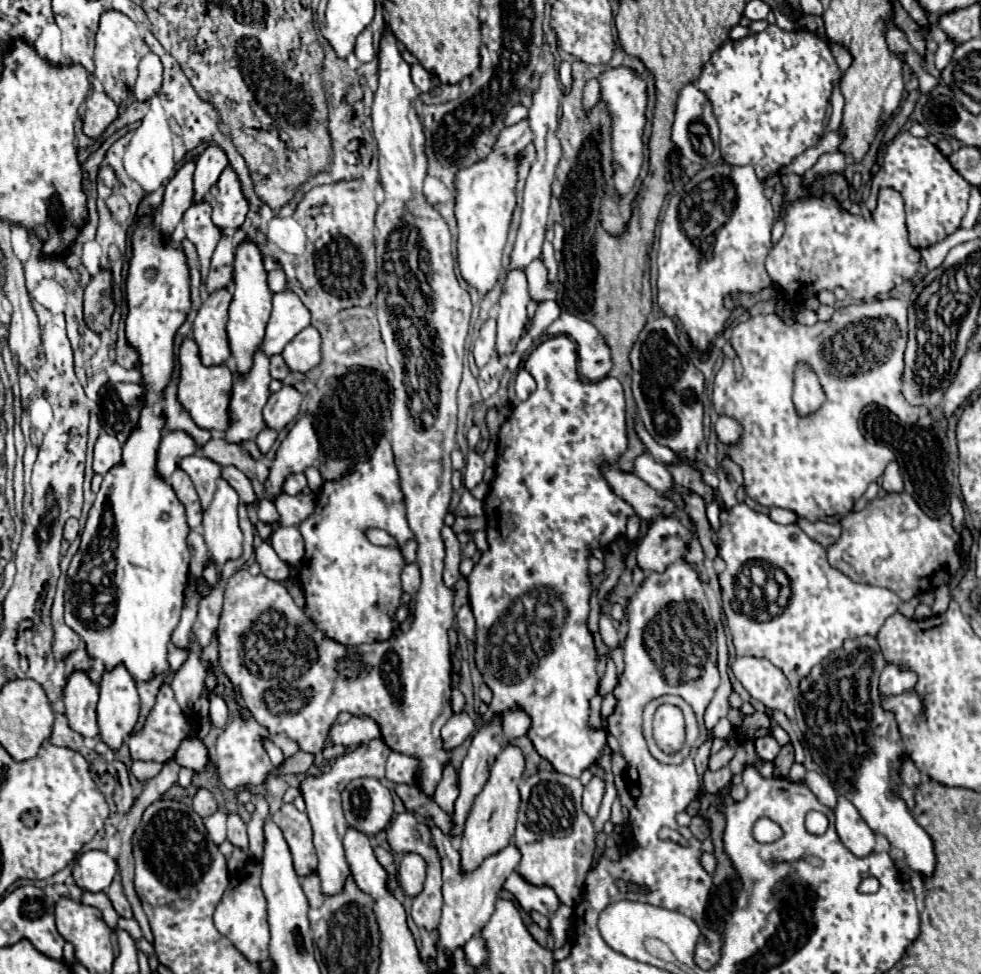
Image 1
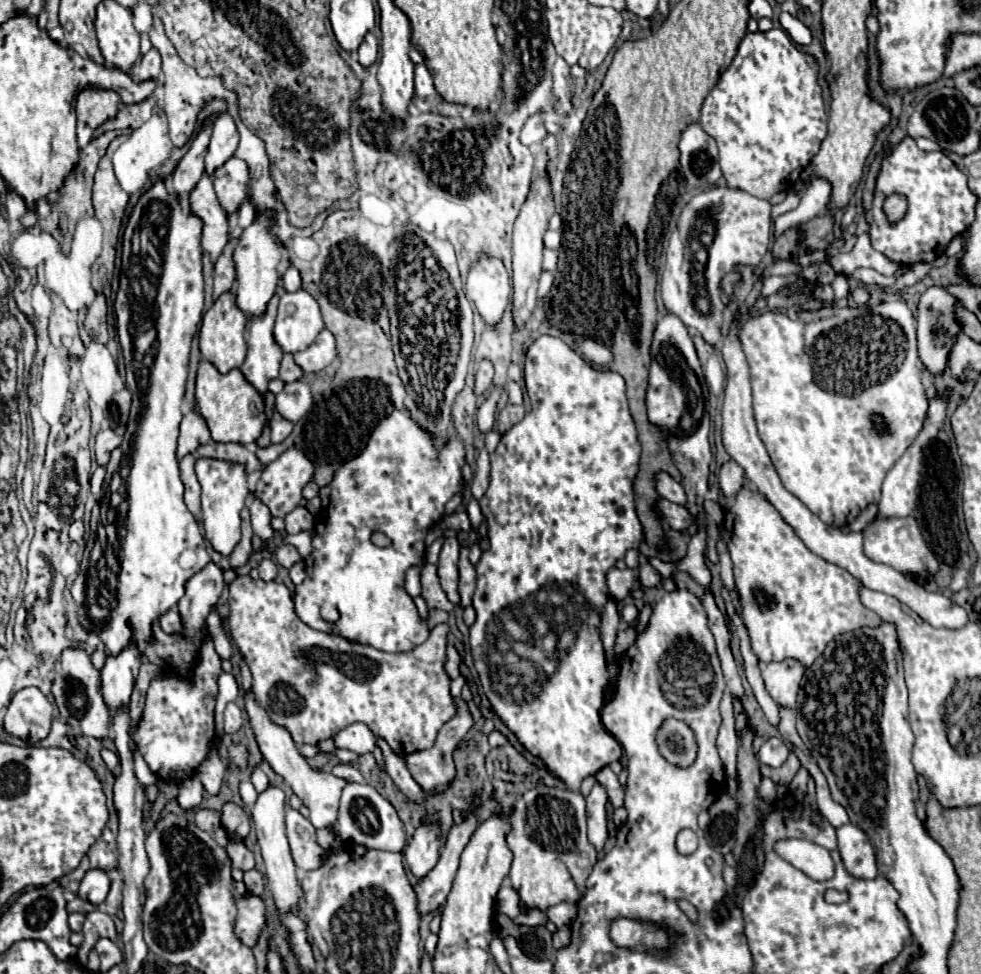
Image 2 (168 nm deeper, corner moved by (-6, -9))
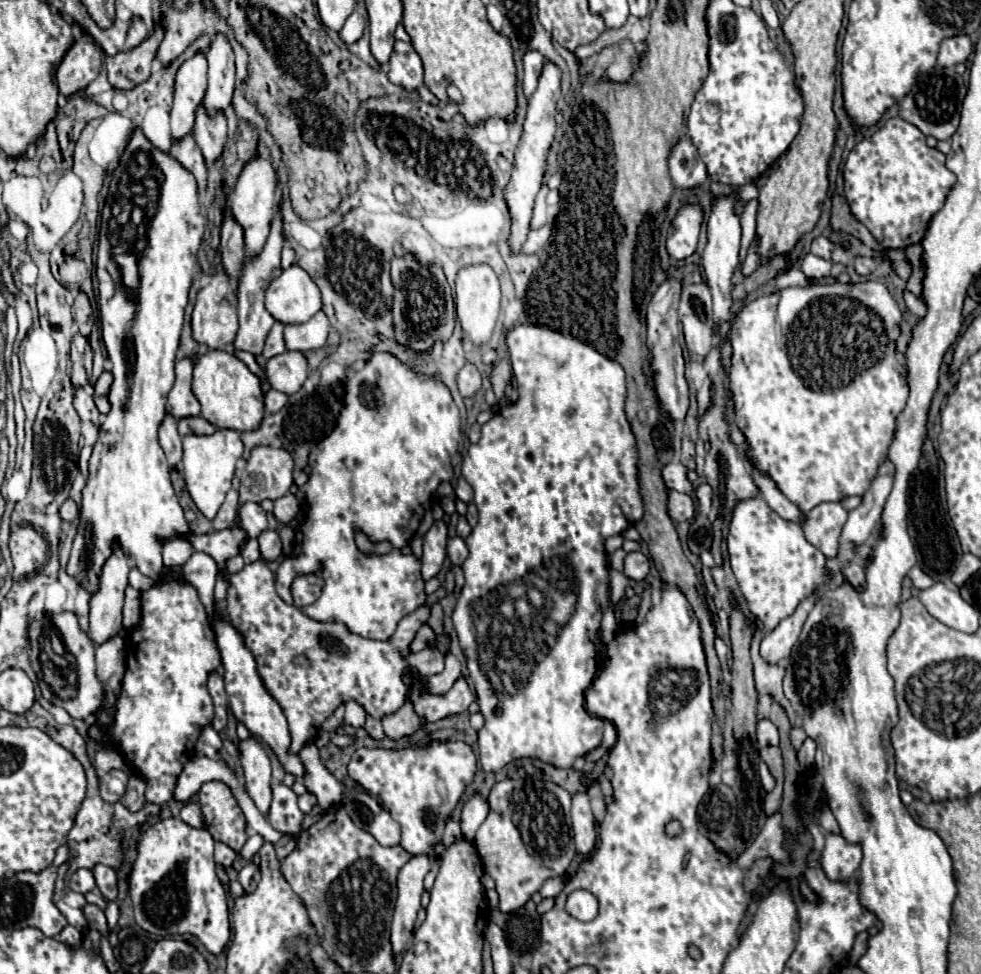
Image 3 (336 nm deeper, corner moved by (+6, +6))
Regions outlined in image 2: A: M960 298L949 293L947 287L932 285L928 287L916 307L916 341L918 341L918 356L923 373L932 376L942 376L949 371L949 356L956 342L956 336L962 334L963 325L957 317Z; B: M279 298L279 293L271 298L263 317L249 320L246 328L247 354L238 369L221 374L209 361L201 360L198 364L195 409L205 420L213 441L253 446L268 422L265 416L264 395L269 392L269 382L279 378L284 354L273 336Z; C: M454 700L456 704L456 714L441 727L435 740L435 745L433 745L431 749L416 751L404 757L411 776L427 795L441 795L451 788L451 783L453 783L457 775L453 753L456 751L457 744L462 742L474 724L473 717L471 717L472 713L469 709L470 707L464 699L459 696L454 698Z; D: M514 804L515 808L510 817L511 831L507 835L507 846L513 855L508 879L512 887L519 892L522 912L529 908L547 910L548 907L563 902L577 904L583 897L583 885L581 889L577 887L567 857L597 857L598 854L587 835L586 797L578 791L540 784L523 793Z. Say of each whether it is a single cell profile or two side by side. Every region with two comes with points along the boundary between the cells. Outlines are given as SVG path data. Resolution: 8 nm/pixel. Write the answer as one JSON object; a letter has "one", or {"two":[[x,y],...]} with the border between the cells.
{"A":"one","B":{"two":[[238,367],[242,376],[263,396]]},"C":"one","D":"one"}

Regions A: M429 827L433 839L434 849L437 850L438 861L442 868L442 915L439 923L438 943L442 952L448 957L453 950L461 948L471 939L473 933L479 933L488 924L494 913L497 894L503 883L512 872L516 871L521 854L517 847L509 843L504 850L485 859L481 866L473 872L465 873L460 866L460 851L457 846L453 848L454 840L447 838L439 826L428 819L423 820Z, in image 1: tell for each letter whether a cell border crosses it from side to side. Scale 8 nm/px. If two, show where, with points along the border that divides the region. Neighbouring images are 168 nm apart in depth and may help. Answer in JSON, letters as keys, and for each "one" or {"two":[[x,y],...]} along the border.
{"A":"one"}

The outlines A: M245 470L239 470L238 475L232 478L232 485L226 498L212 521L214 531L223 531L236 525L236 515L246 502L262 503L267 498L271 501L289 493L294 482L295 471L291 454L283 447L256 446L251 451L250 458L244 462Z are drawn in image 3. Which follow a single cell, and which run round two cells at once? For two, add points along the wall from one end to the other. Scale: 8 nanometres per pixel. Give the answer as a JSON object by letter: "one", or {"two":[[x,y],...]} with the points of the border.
{"A":{"two":[[238,475],[239,487],[236,507],[238,513]]}}

